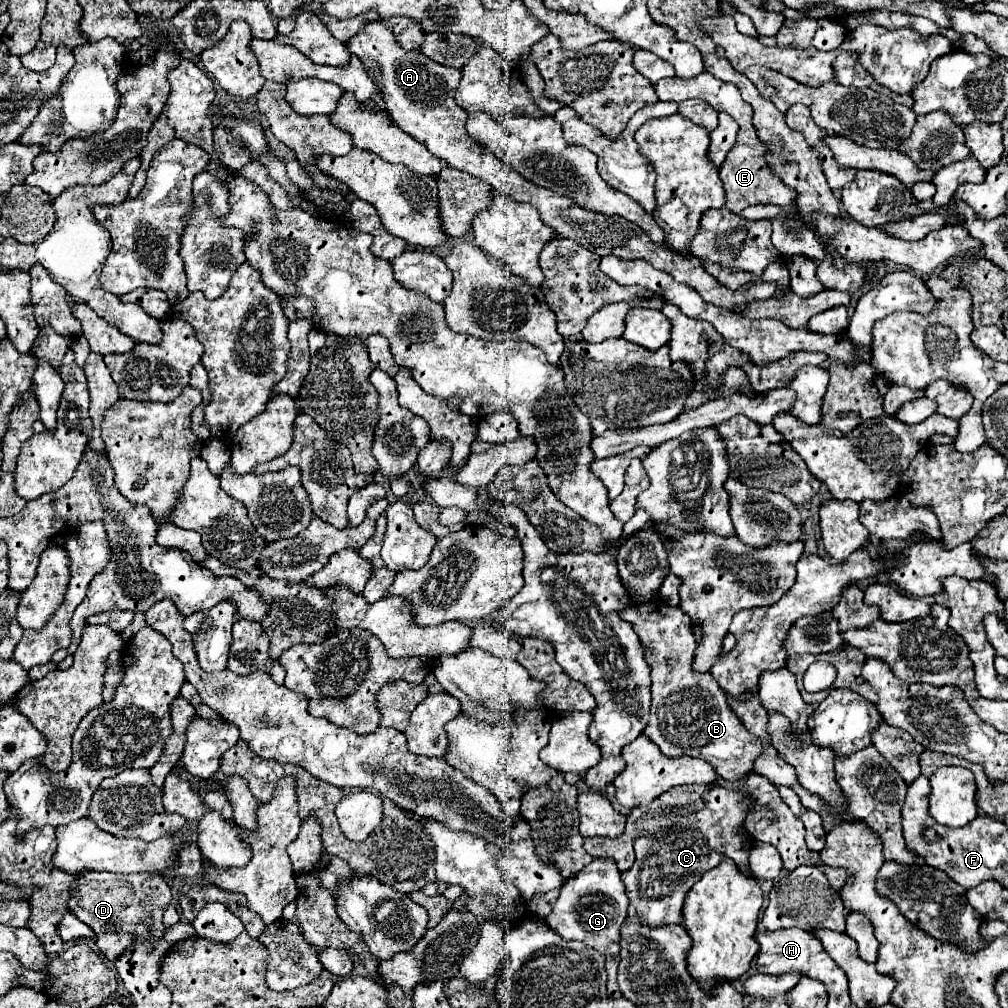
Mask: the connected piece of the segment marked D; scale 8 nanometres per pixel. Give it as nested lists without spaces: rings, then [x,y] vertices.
[[[84,871],[70,887],[68,909],[96,933],[96,945],[104,957],[114,961],[132,945],[132,929],[136,923],[152,927],[154,937],[164,935],[162,913],[170,905],[170,881],[162,875],[134,873],[96,873]]]

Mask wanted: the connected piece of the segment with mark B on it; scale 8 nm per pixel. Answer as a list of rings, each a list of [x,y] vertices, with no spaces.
[[[652,601],[628,607],[620,613],[620,617],[632,623],[644,643],[646,661],[652,667],[650,721],[642,735],[652,739],[652,743],[656,743],[666,757],[690,755],[704,759],[726,781],[738,781],[750,773],[754,759],[762,753],[760,739],[748,733],[732,709],[728,709],[726,697],[722,695],[724,691],[710,671],[694,671],[692,663],[696,641],[690,633],[690,615],[664,601]]]

